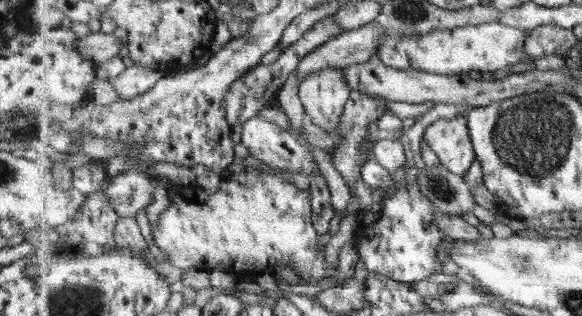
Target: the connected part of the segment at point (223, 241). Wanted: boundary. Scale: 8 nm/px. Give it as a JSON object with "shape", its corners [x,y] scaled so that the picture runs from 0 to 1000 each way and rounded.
{"shape":[[[411,547],[400,560],[383,557],[375,604],[359,623],[351,620],[340,595],[318,595],[311,611],[308,611],[308,617],[292,611],[292,627],[294,636],[290,661],[285,661],[285,668],[277,677],[271,706],[259,709],[259,744],[263,744],[261,750],[266,766],[266,778],[280,794],[282,807],[287,807],[290,829],[301,842],[314,848],[318,858],[340,848],[356,858],[380,854],[402,867],[411,858],[436,858],[435,845],[442,845],[442,864],[459,858],[467,861],[476,832],[486,832],[490,826],[497,845],[503,845],[503,851],[510,851],[515,861],[515,896],[519,896],[519,889],[527,889],[526,896],[538,899],[553,892],[558,880],[577,873],[586,858],[582,829],[577,832],[572,848],[565,851],[562,832],[558,832],[558,807],[555,807],[558,778],[553,782],[553,788],[545,778],[550,737],[540,715],[536,611],[531,598],[514,598],[507,579],[500,579],[500,570],[486,573],[483,560],[469,560],[462,551],[423,554],[419,547]]]}

